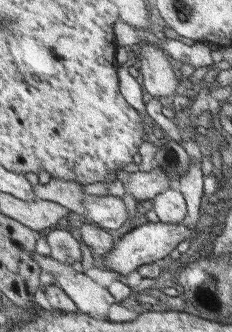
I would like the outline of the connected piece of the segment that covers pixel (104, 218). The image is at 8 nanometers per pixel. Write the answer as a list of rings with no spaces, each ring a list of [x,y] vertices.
[[[84,193],[84,206],[88,210],[87,219],[91,219],[102,228],[122,228],[130,218],[122,199],[116,196],[95,196]]]

